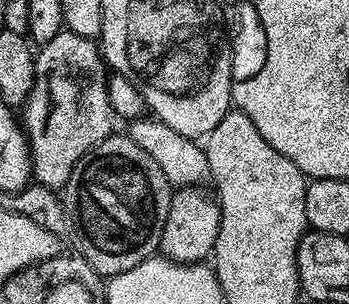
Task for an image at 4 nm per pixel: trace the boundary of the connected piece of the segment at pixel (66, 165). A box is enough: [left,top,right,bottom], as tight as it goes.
[21,29,112,188]

